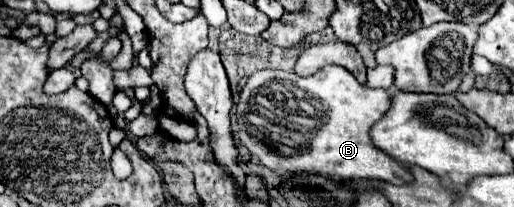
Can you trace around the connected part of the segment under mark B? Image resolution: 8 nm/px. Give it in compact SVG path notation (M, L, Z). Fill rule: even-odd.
M322 66L312 76L258 70L242 88L236 124L242 146L270 170L308 170L342 180L410 182L406 166L378 150L368 130L390 108L390 94L368 88L342 66Z

